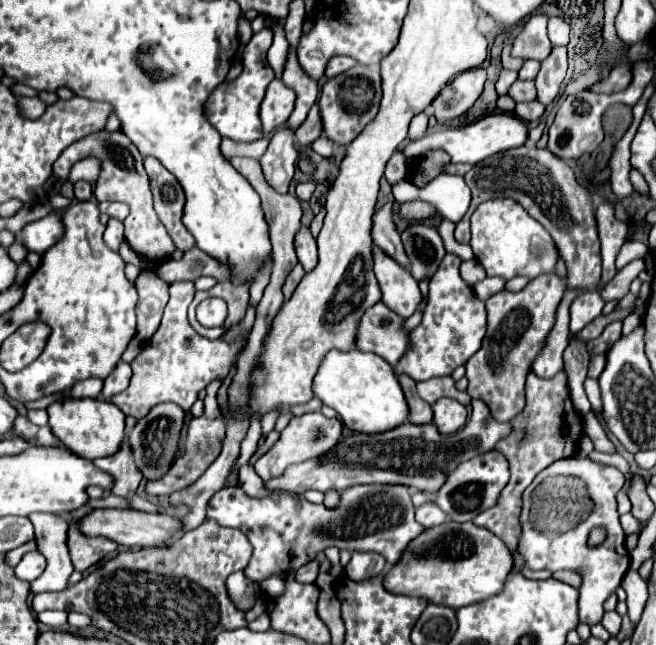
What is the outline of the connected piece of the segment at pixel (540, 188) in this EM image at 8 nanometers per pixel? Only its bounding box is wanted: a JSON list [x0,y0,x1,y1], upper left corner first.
[455,147,601,291]

